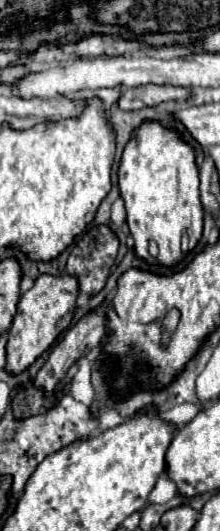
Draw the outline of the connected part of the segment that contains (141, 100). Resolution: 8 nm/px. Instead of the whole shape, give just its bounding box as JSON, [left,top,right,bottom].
[119,85,191,111]

